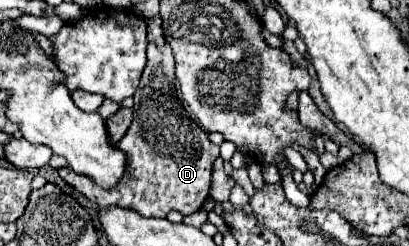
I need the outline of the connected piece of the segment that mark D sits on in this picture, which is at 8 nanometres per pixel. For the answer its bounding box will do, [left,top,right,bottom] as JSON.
[58,16,220,218]

